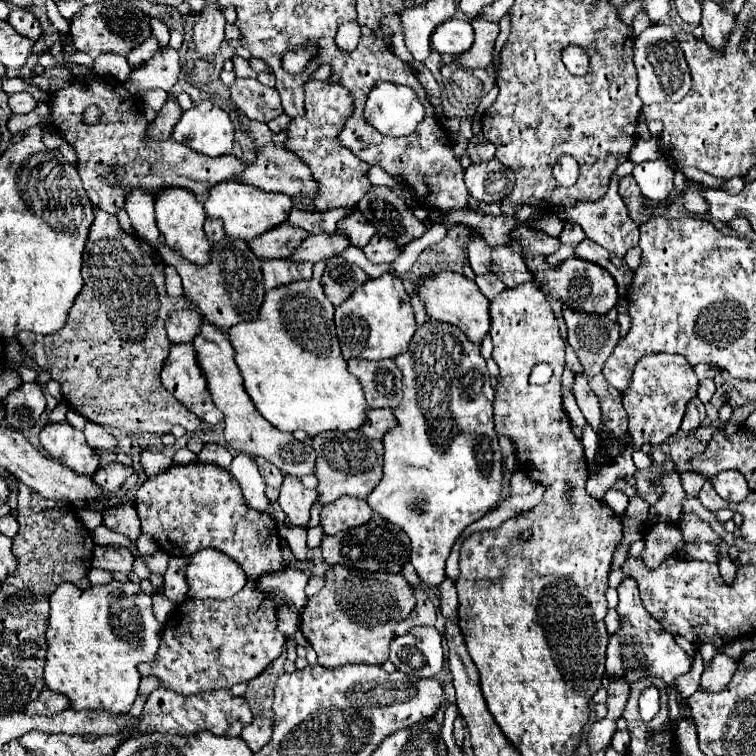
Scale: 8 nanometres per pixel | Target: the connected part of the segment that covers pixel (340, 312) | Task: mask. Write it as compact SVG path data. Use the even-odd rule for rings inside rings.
M382 274L380 278L366 280L344 304L336 306L336 334L344 360L384 360L394 358L408 350L410 338L416 332L410 296L398 276Z

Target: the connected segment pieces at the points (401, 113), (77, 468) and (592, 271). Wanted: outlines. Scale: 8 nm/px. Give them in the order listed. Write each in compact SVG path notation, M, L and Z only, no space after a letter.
M378 80L368 94L364 118L384 136L406 136L424 118L424 106L412 88Z
M66 422L46 424L40 430L40 444L48 456L66 462L66 466L78 474L94 474L98 468L98 454L84 440L82 430L72 428Z
M526 254L524 260L526 260L528 270L534 274L536 282L542 286L542 290L550 292L554 298L564 302L568 308L576 308L576 310L592 312L592 314L606 314L618 302L618 288L616 288L614 278L610 276L608 270L604 270L602 266L594 262L582 260L578 256L570 256L562 264L550 266L546 258L530 256L530 254Z

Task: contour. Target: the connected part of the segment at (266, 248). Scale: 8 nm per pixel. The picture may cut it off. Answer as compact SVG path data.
M288 222L280 224L280 228L272 228L272 232L264 232L264 236L256 236L248 246L258 258L288 258L302 244L306 230L296 228Z

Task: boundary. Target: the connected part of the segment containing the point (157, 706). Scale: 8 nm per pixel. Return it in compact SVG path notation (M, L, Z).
M160 686L146 700L144 714L140 716L140 732L168 732L168 734L190 736L190 734L198 734L202 730L208 730L216 736L240 736L242 728L248 726L250 722L252 722L252 712L250 712L246 700L232 696L230 690L210 690L210 692L194 694L194 696L184 696L184 694L178 694L178 692L172 692L172 690L166 690L164 686Z

